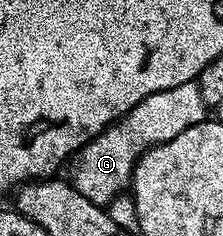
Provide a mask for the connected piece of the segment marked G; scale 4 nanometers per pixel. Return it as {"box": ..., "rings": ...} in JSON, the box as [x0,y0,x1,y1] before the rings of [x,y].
{"box":[70,80,206,206],"rings":[[[195,80],[170,90],[158,90],[142,98],[142,102],[138,102],[138,106],[131,108],[121,120],[108,125],[80,149],[71,165],[70,183],[76,187],[78,194],[90,198],[90,202],[108,206],[123,188],[125,191],[131,185],[132,171],[136,169],[141,154],[156,144],[165,144],[170,142],[170,138],[178,138],[182,130],[200,124],[204,119],[206,109],[202,102],[202,90],[198,90]]]}

